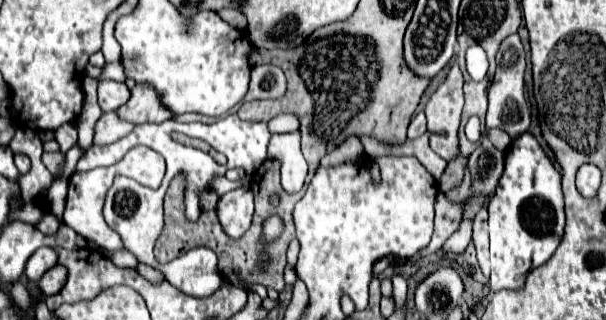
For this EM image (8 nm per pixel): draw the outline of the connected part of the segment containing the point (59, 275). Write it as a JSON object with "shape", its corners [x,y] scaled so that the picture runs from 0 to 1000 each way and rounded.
{"shape":[[[92,825],[89,838],[83,838],[63,881],[63,900],[69,913],[69,925],[83,925],[92,919],[102,894],[109,888],[109,838]]]}

